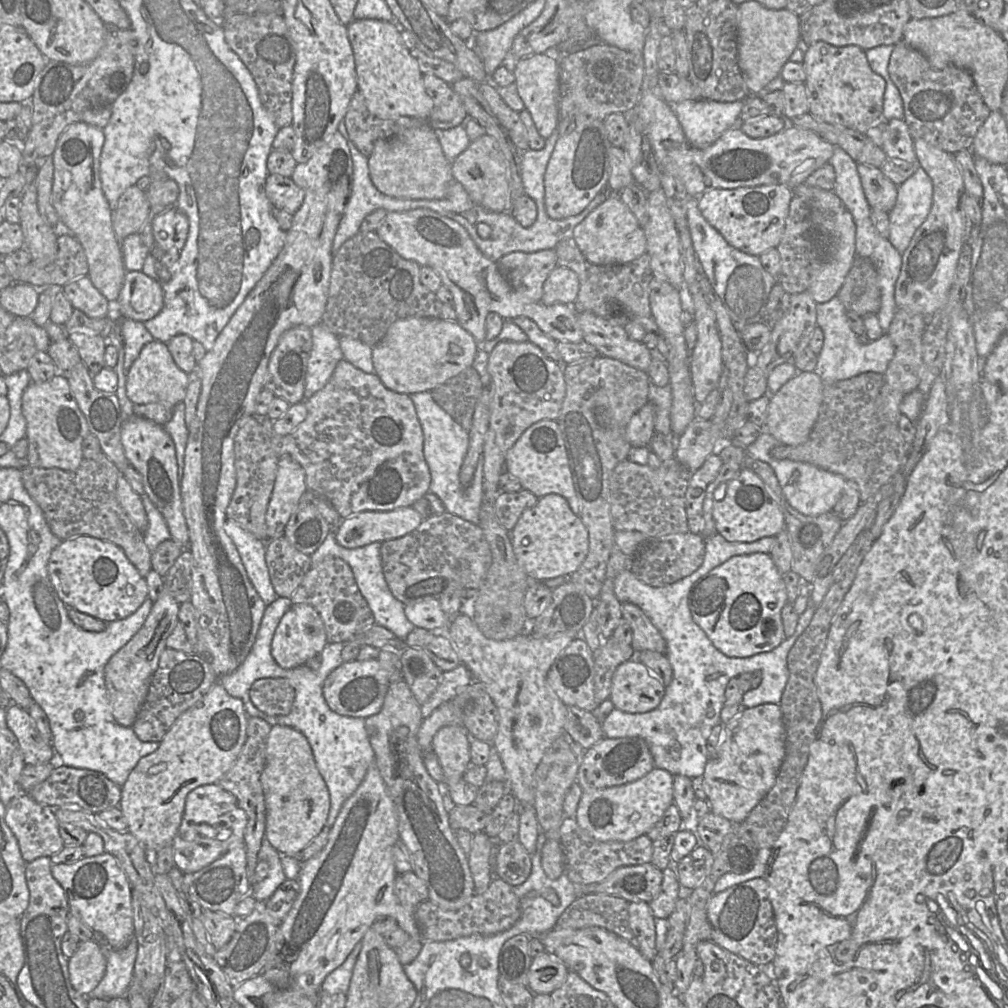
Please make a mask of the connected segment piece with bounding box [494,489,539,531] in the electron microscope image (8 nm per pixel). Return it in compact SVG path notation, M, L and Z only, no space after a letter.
M528 490L501 492L494 503L495 515L499 523L508 531L517 524L521 515L537 504L539 498Z

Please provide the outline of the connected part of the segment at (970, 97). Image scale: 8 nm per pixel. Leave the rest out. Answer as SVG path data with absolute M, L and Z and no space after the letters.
M900 41L893 46L888 74L903 101L903 120L911 137L923 139L949 153L972 151L975 135L991 110L977 91L970 73L953 66L934 69L920 51L905 42Z

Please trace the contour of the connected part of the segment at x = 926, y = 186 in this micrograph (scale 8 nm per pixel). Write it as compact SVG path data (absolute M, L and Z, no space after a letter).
M917 167L915 172L902 184L898 185L897 199L889 212L888 240L896 250L902 253L909 245L915 231L927 218L933 199L933 184L929 175Z

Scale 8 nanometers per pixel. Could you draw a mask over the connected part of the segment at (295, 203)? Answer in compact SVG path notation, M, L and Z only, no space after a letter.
M269 174L265 182L265 193L271 205L293 215L301 207L304 191L290 177Z

